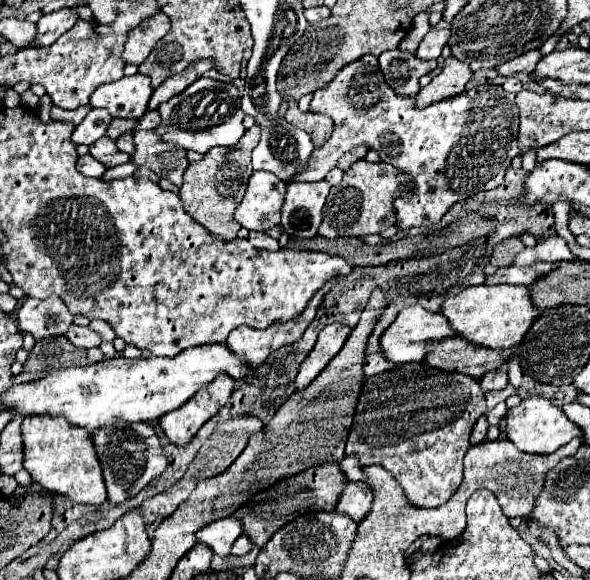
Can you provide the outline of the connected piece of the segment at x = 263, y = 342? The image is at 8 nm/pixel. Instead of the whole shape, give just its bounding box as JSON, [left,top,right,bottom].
[225,279,337,367]

